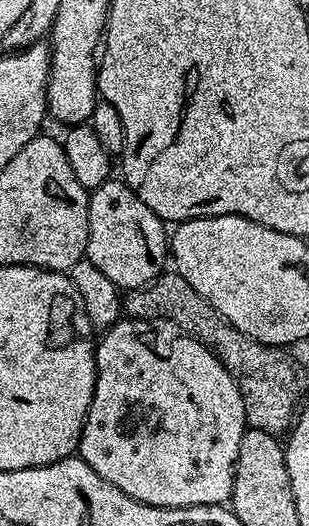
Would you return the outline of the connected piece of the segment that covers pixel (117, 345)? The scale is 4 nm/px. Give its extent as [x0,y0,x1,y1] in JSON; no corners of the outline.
[79,317,247,508]

